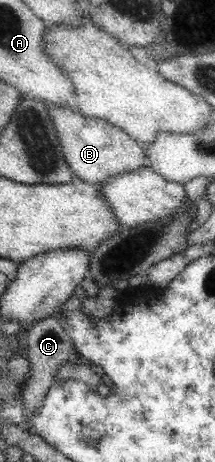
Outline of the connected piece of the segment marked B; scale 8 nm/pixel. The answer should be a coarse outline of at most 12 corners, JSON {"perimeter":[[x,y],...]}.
{"perimeter":[[46,102],[74,178],[102,196],[149,168],[141,144],[100,118]]}

